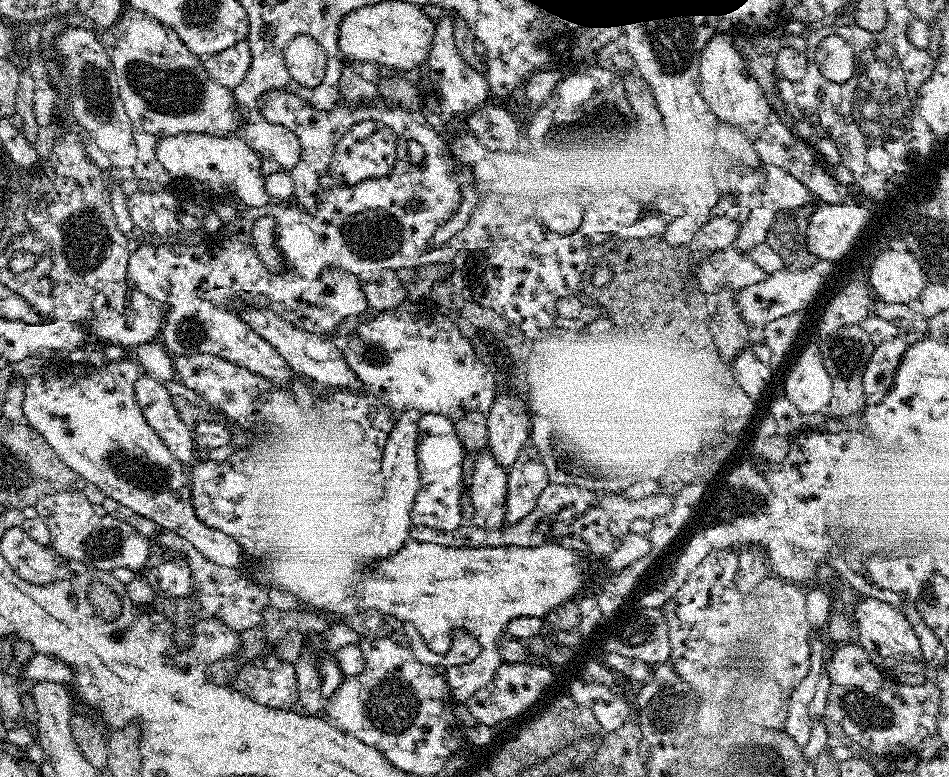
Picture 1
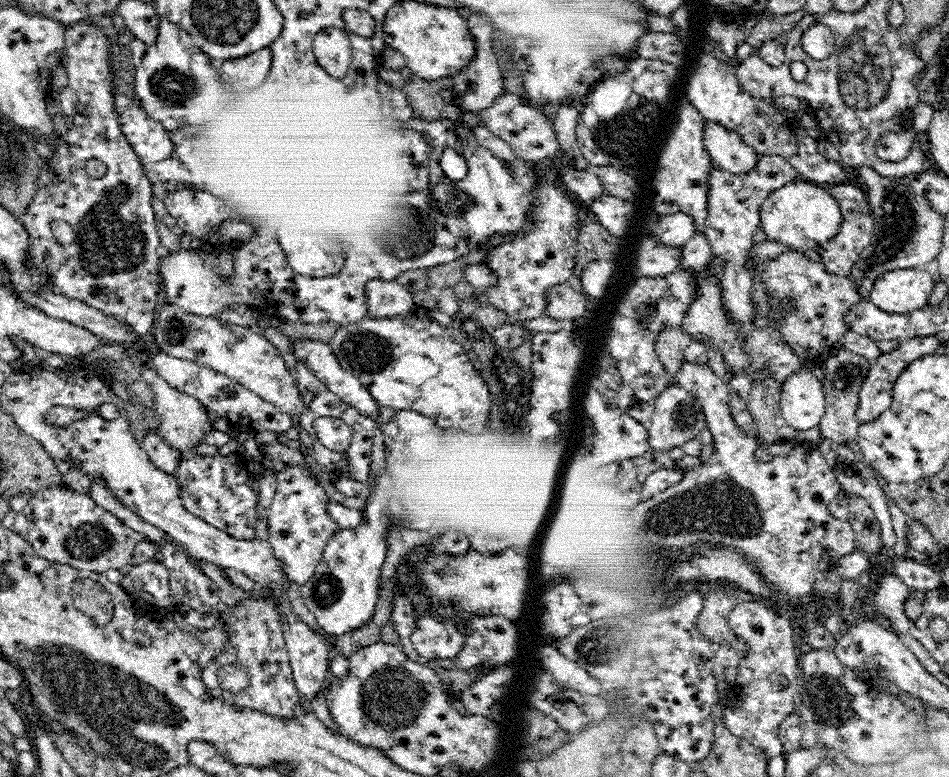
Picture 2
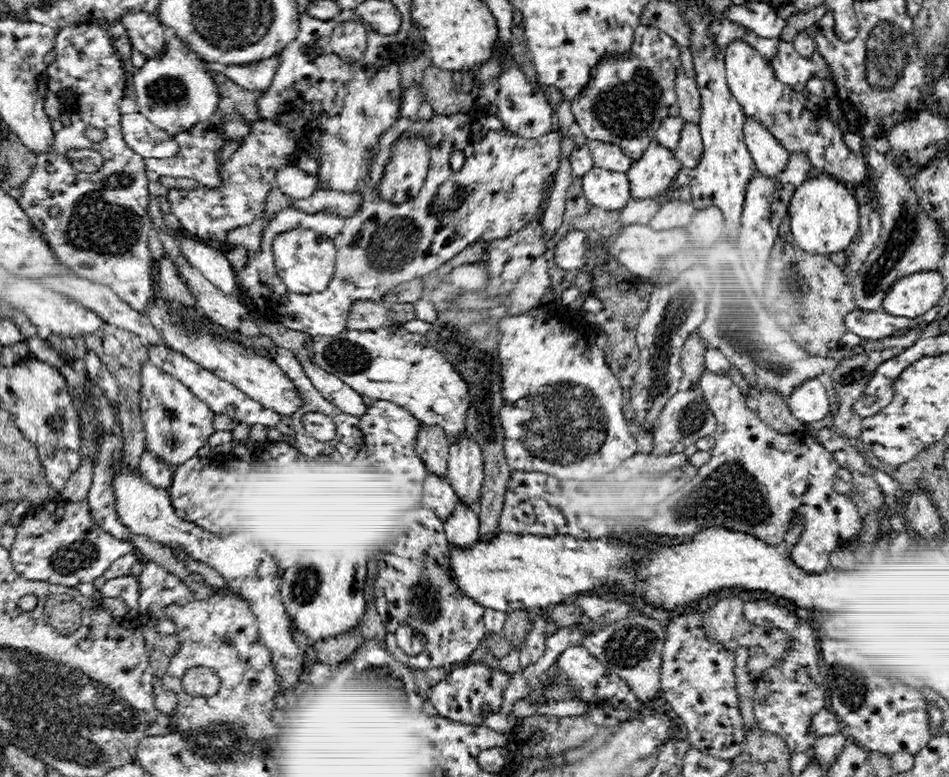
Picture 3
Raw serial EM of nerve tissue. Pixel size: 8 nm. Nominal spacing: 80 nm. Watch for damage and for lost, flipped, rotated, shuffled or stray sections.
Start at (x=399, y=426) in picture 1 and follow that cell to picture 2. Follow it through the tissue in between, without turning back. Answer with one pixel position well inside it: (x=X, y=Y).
(x=343, y=595)

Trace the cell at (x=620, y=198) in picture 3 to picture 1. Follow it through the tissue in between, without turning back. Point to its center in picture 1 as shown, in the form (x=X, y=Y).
(x=562, y=214)

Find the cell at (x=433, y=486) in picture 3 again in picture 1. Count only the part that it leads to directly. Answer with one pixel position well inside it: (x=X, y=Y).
(x=489, y=487)

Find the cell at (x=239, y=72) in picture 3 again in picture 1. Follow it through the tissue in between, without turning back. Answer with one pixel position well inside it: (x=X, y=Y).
(x=229, y=68)

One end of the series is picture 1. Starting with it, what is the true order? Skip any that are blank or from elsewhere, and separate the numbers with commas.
1, 2, 3

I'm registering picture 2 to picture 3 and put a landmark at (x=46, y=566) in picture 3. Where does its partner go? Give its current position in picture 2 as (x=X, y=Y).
(x=65, y=548)

